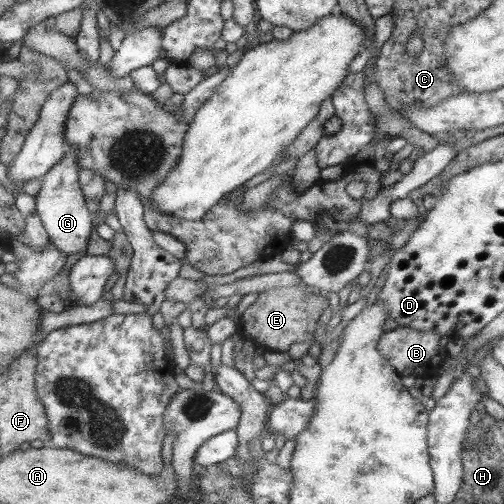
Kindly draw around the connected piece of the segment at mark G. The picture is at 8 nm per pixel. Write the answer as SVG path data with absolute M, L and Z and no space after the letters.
M68 146L61 160L43 174L40 189L34 196L35 212L39 215L48 240L65 256L86 250L88 237L94 235L91 213L87 210L78 182L79 167L75 151L75 146Z

